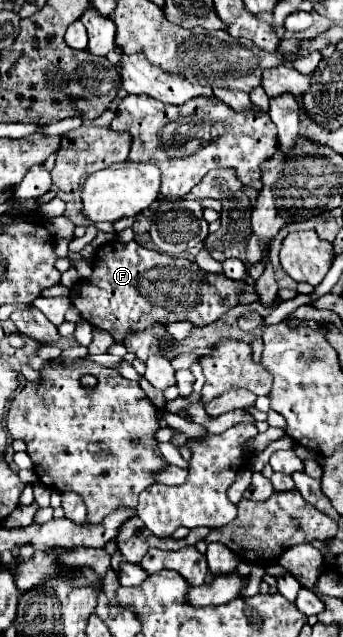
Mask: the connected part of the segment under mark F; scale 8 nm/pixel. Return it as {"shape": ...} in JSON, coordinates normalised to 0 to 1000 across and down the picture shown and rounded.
{"shape":[[[318,378],[318,381],[300,381],[277,397],[271,432],[207,451],[207,473],[254,507],[318,520],[341,538],[359,538],[376,520],[405,520],[405,513],[446,513],[446,507],[493,510],[510,504],[551,504],[563,513],[615,510],[662,485],[743,476],[749,457],[726,441],[679,441],[679,438],[656,438],[656,432],[603,429],[557,407],[493,403],[481,397],[423,391],[399,378],[376,378],[376,381]]]}

